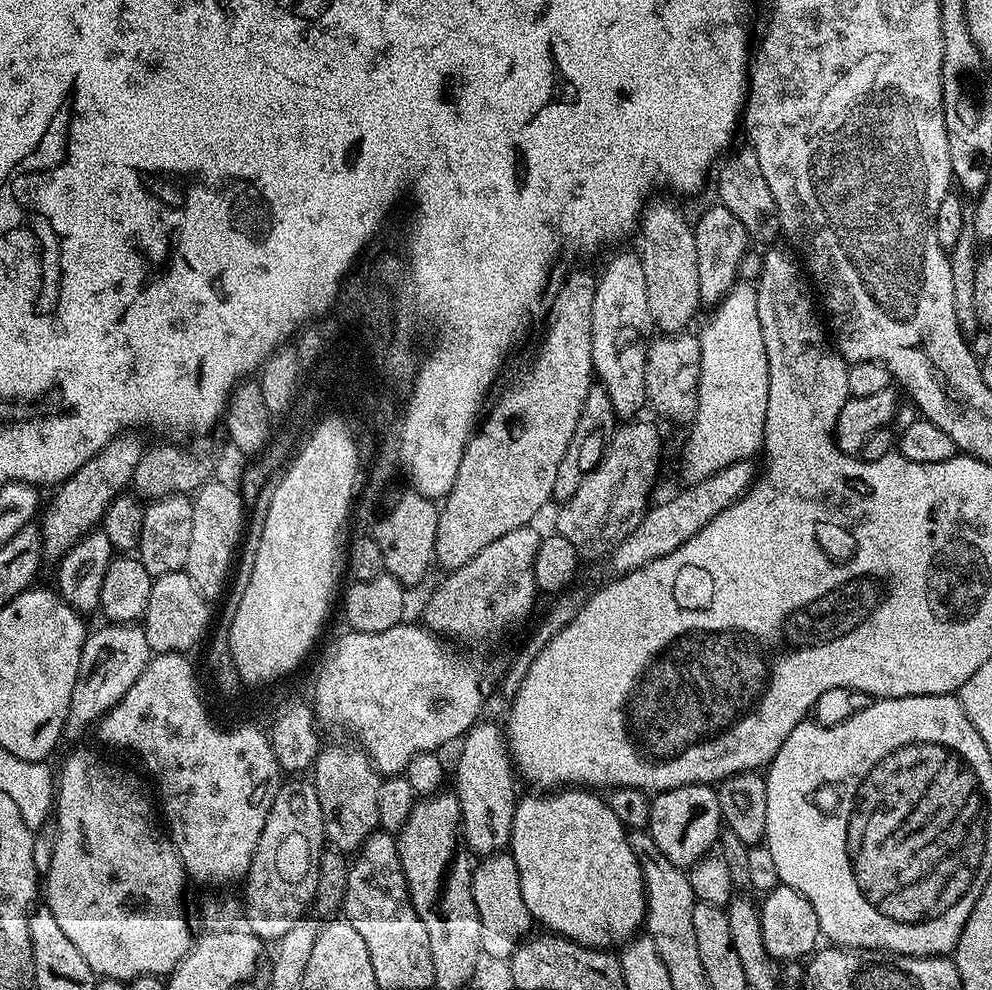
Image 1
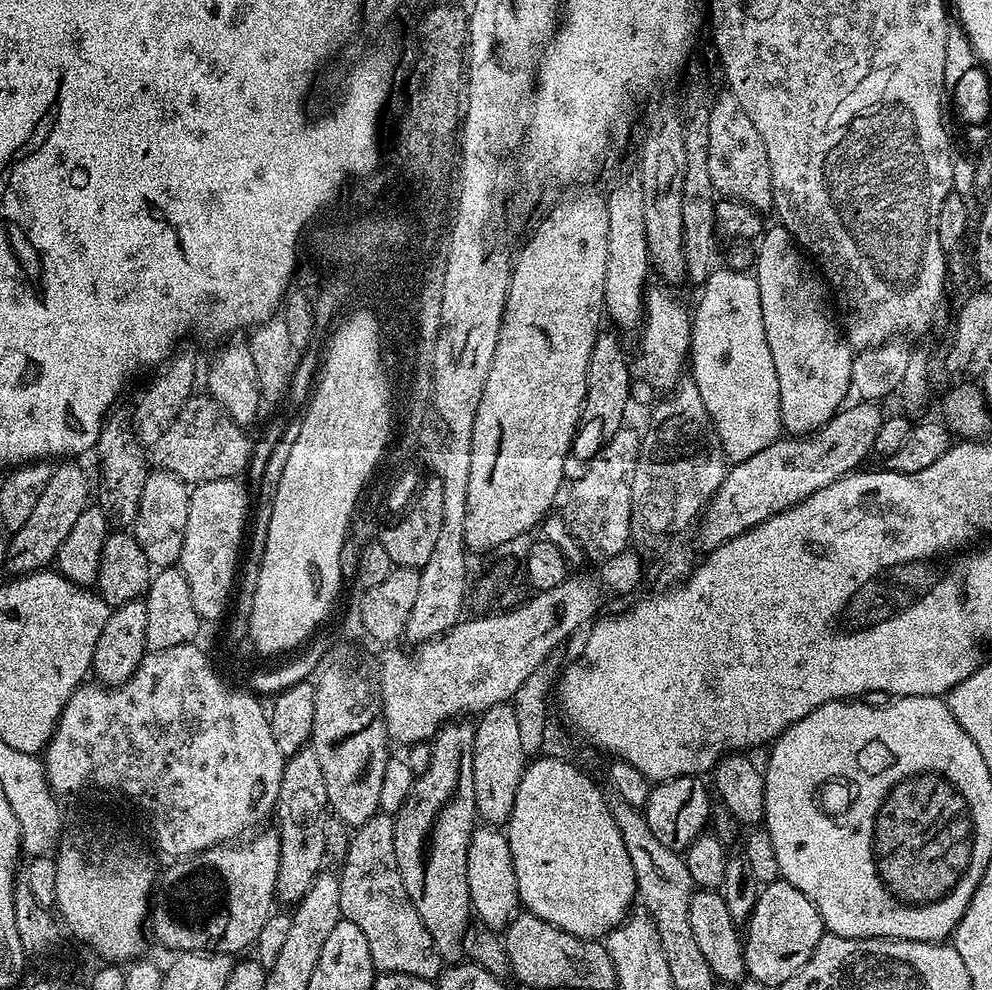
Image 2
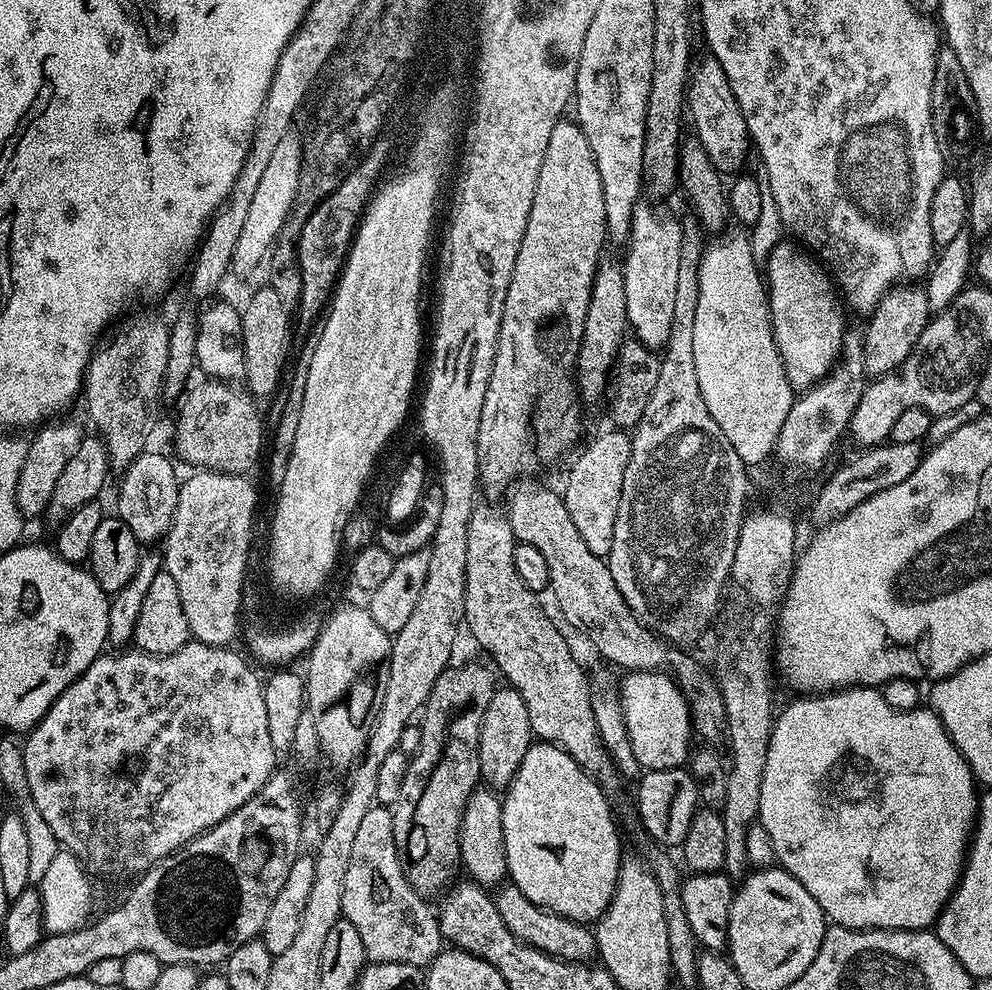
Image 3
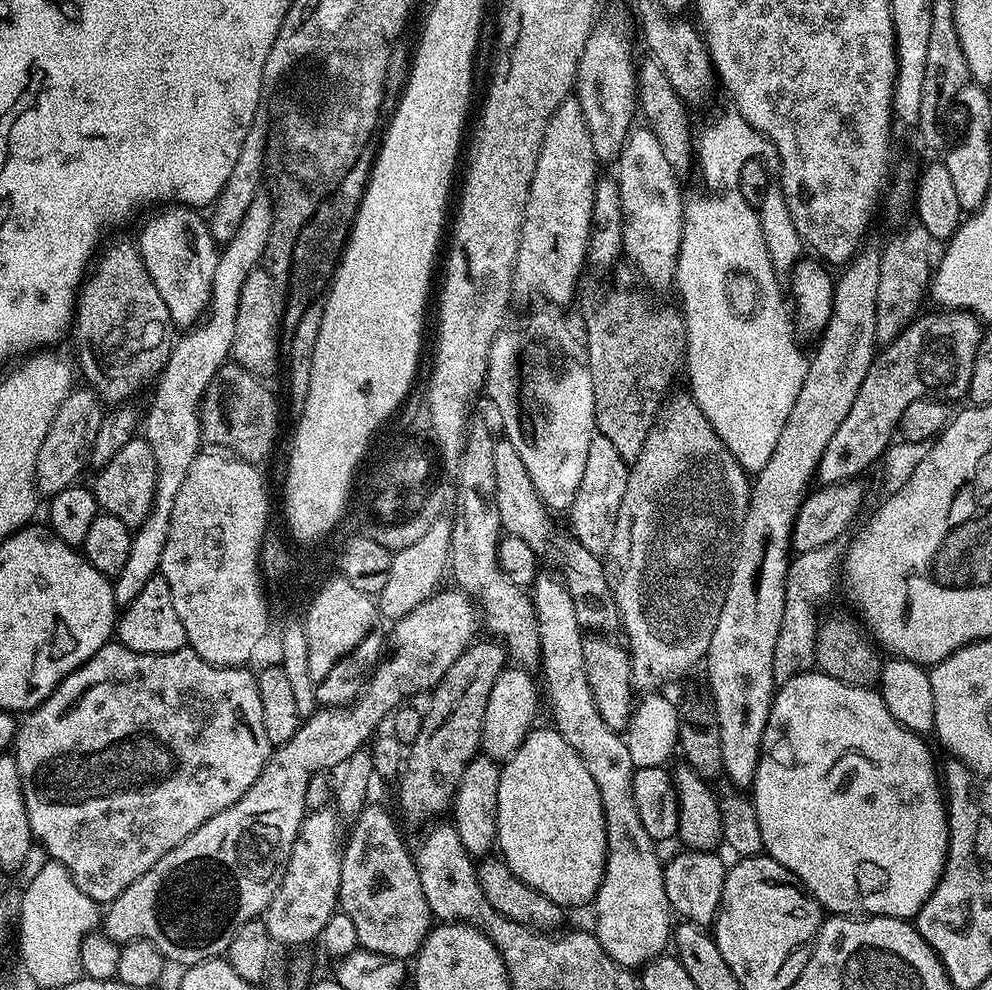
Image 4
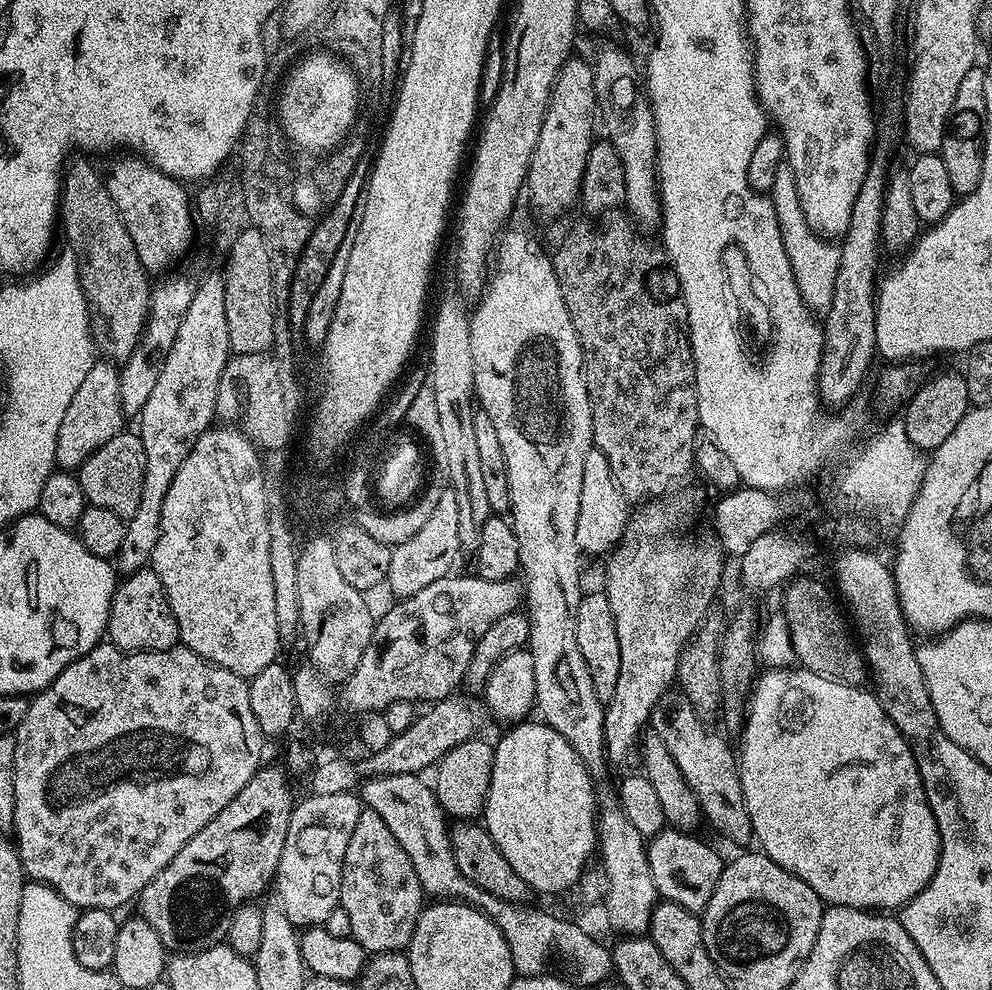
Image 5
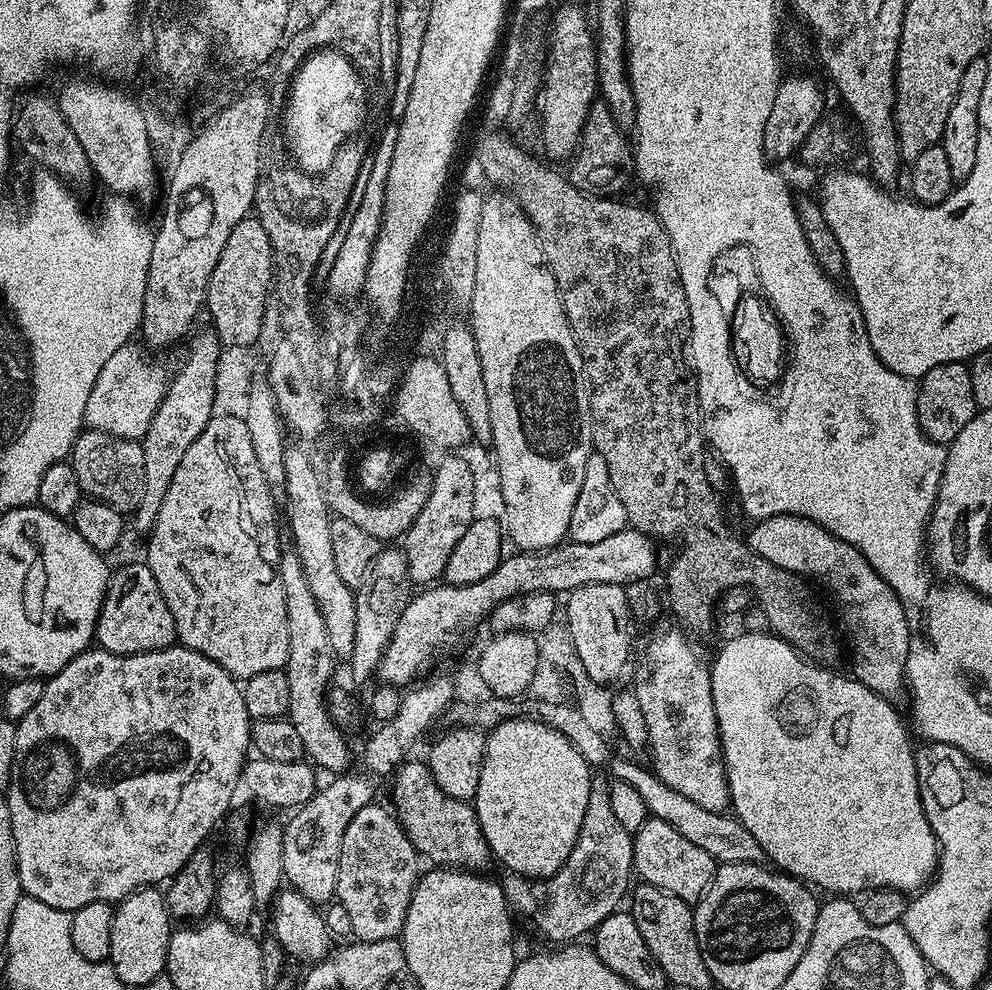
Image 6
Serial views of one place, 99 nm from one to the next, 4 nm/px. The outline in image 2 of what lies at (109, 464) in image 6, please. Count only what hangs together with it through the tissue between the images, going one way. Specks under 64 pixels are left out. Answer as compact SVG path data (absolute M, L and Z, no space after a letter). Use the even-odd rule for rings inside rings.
M149 471L142 486L142 498L138 502L136 523L130 531L136 537L142 554L146 554L153 569L173 567L182 554L182 538L186 538L186 514L188 513L189 485L173 472Z

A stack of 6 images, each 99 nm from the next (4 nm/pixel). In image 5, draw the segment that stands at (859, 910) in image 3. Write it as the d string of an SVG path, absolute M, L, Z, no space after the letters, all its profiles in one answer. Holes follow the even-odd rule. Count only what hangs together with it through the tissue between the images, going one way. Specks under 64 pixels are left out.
M799 666L768 668L755 677L750 688L750 699L746 704L746 719L742 725L742 735L738 744L738 767L742 782L742 798L746 798L746 814L750 814L750 826L759 851L763 852L782 870L802 878L814 894L818 894L825 905L861 910L899 910L917 896L928 885L940 857L940 835L938 822L930 810L918 766L910 746L902 738L898 726L882 710L871 691L863 692L863 687L843 684L825 676L808 672Z

